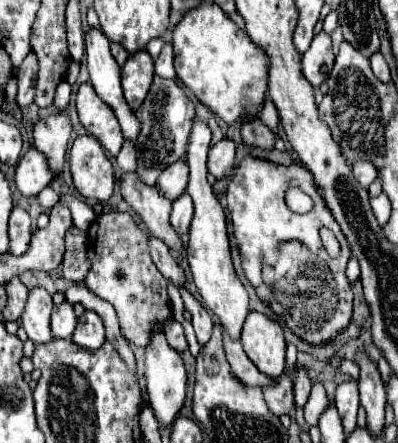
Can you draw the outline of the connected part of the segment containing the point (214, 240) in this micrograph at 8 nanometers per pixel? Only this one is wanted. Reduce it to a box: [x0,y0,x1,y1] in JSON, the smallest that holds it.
[186,118,248,340]

